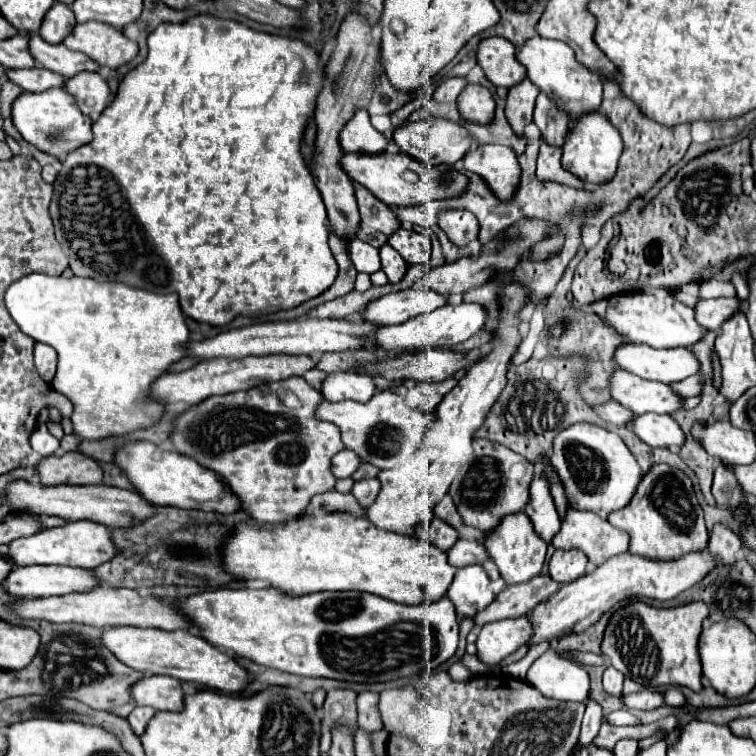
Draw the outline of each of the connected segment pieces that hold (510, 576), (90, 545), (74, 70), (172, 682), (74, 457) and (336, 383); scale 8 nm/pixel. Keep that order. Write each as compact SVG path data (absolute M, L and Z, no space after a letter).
M516 512L516 514L504 516L504 520L500 520L500 524L484 536L484 546L490 554L490 558L496 562L504 582L508 586L512 586L512 584L526 582L526 580L530 580L542 572L548 544L536 534L528 516L524 512Z
M66 522L64 526L50 528L28 538L18 538L10 544L10 558L18 566L30 564L64 564L80 568L98 568L100 564L116 556L116 546L112 544L112 530L96 522Z
M30 36L30 52L36 58L36 62L64 78L72 78L80 72L98 72L100 66L92 62L90 56L84 56L82 52L72 52L64 48L64 44L48 44L40 36Z
M146 676L130 688L138 706L152 706L154 710L182 710L184 690L182 682L170 676Z
M66 452L62 456L40 458L40 462L36 464L36 474L40 476L40 484L44 486L56 484L82 486L102 482L100 466L80 452Z
M352 370L328 374L328 378L322 384L322 394L330 402L340 402L340 400L368 402L374 392L376 386L372 376L362 372L352 372Z

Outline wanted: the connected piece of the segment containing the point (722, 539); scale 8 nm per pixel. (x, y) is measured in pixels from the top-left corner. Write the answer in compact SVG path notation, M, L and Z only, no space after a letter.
M714 524L710 530L710 540L708 540L708 550L720 558L722 564L732 564L736 560L738 550L742 548L740 538L724 524Z

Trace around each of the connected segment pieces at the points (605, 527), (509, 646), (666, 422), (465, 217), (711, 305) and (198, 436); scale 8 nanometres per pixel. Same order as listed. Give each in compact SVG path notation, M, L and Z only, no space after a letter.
M568 506L562 528L552 538L552 546L562 550L574 546L582 550L590 562L602 564L616 554L628 552L630 538L594 512L582 512Z
M526 616L484 624L476 640L478 658L490 666L496 666L518 648L530 646L528 640L532 640L532 624Z
M642 414L632 420L630 430L654 448L682 448L686 442L686 434L672 416Z
M442 208L438 212L438 226L454 244L470 244L478 236L478 220L468 210Z
M714 298L714 300L700 300L696 306L696 320L704 324L708 330L718 330L728 316L734 316L744 308L744 300L740 298Z
M304 378L268 382L248 392L212 396L188 412L174 426L172 442L180 454L220 474L240 496L242 510L258 522L286 524L302 516L310 498L334 488L330 460L344 450L340 430L314 416L322 394Z

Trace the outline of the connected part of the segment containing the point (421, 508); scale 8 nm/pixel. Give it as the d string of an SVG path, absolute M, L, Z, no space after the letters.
M508 284L502 288L502 302L504 312L500 318L500 324L496 328L496 338L492 340L492 350L488 356L484 356L480 362L476 362L472 368L468 368L466 378L458 382L458 386L444 396L436 410L436 420L428 424L420 446L414 452L400 452L396 458L397 468L394 470L382 470L378 474L378 480L382 482L382 490L374 504L366 510L366 518L382 530L404 534L404 536L416 536L416 526L430 524L434 520L434 506L444 498L444 494L450 488L450 482L456 478L458 470L462 466L472 466L474 451L472 436L482 426L488 410L500 396L504 384L506 384L506 370L510 366L510 358L516 352L518 344L522 342L518 334L518 322L520 312L528 304L526 288L520 284Z

